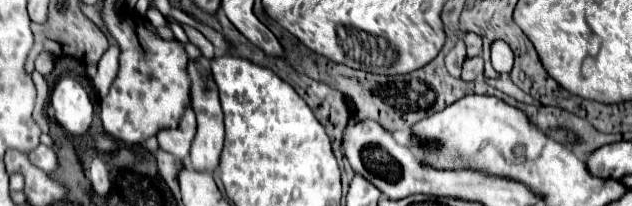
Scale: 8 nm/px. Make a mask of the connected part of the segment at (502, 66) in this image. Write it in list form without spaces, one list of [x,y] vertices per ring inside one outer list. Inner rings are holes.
[[[505,41],[491,43],[491,63],[497,73],[509,73],[513,67],[513,51]]]

